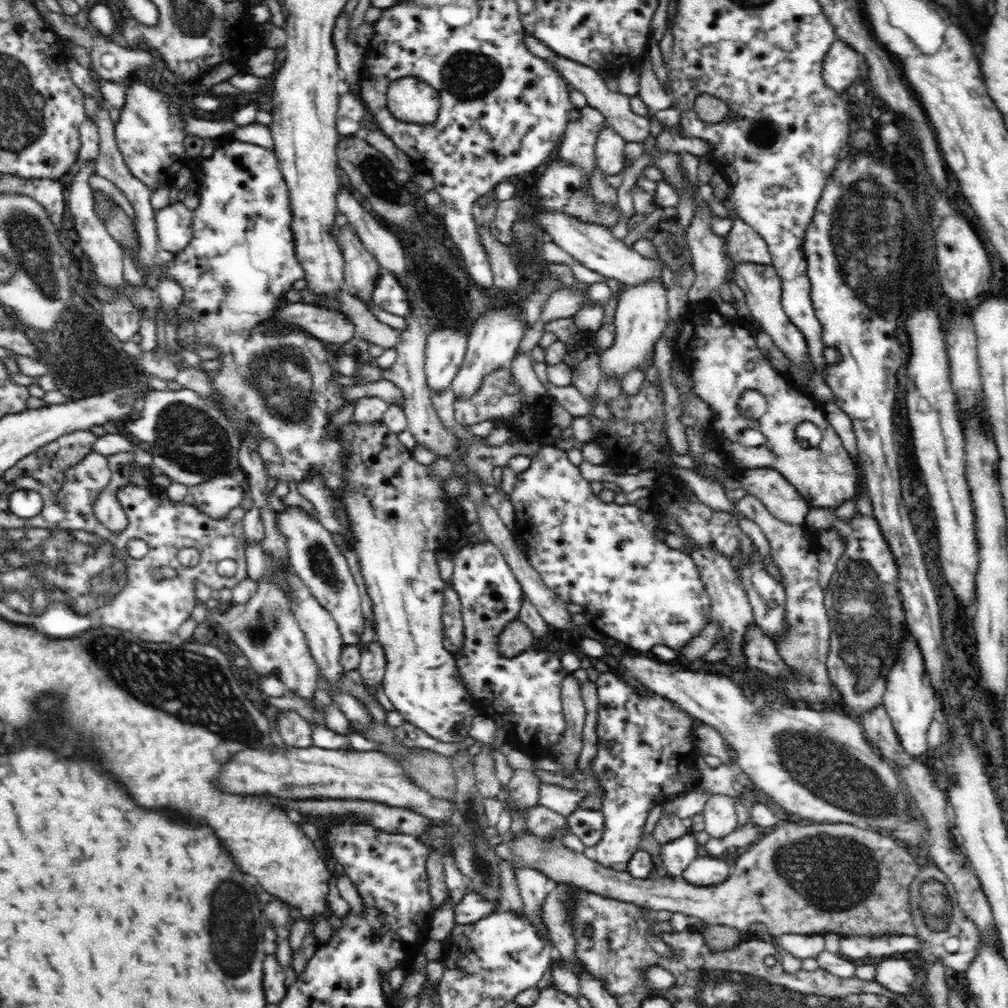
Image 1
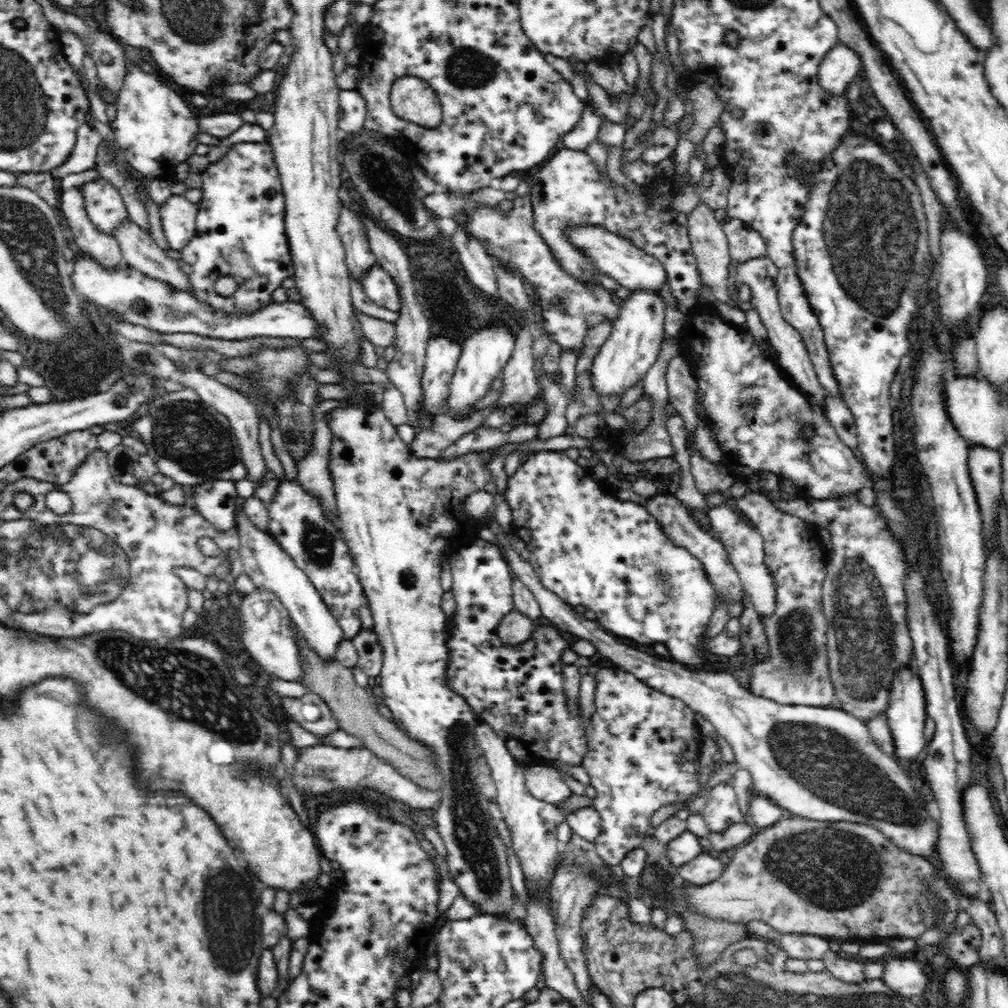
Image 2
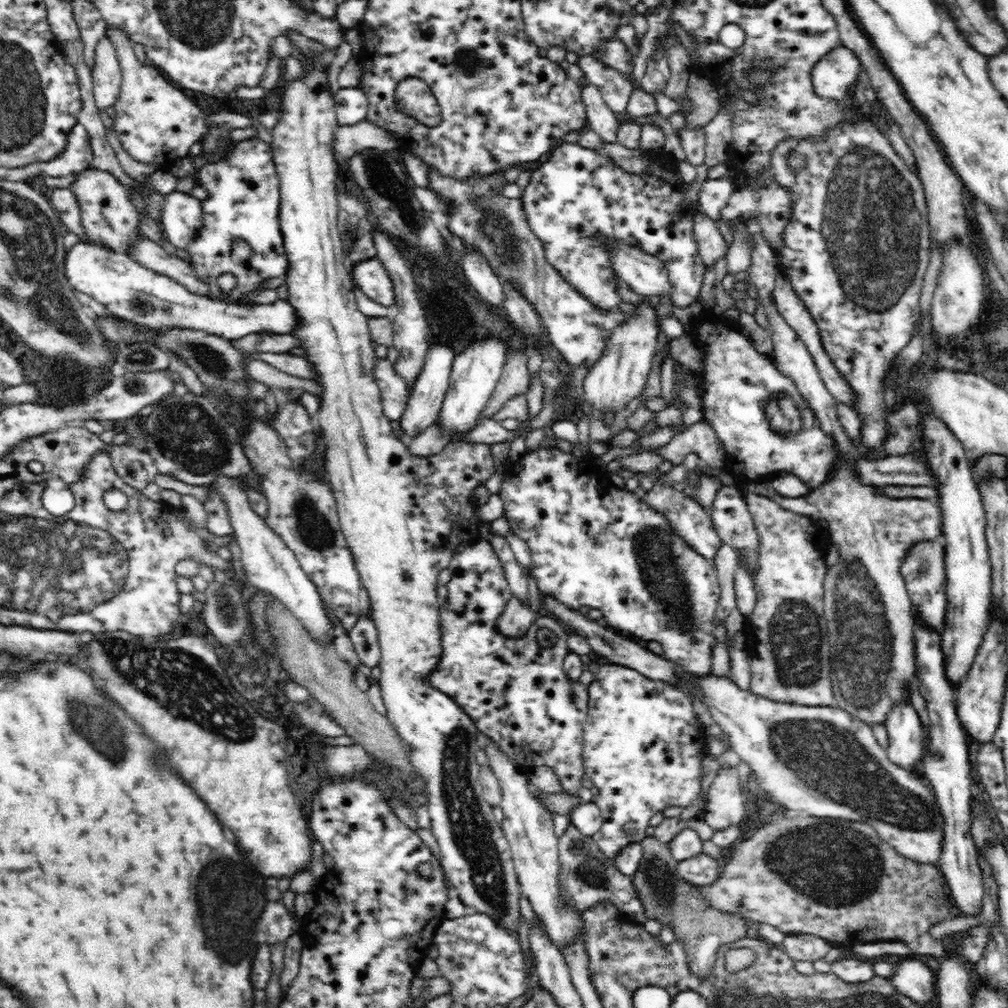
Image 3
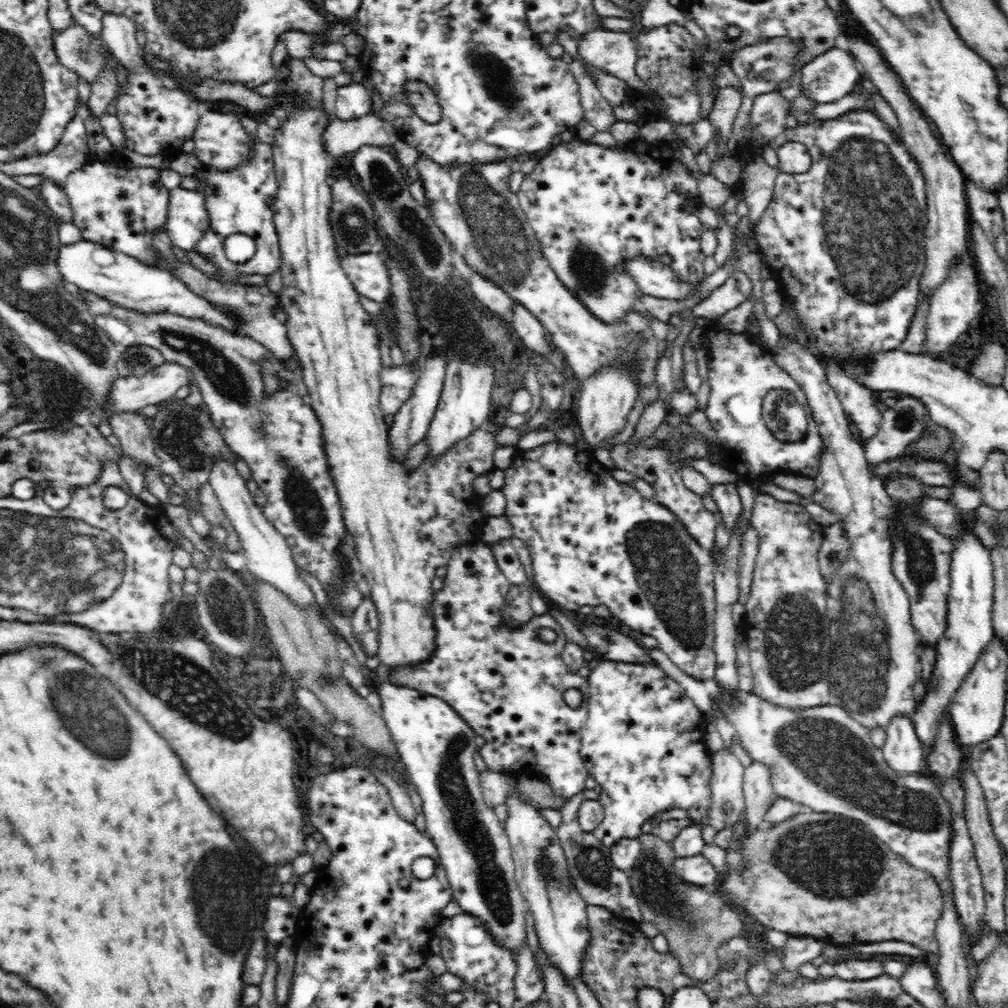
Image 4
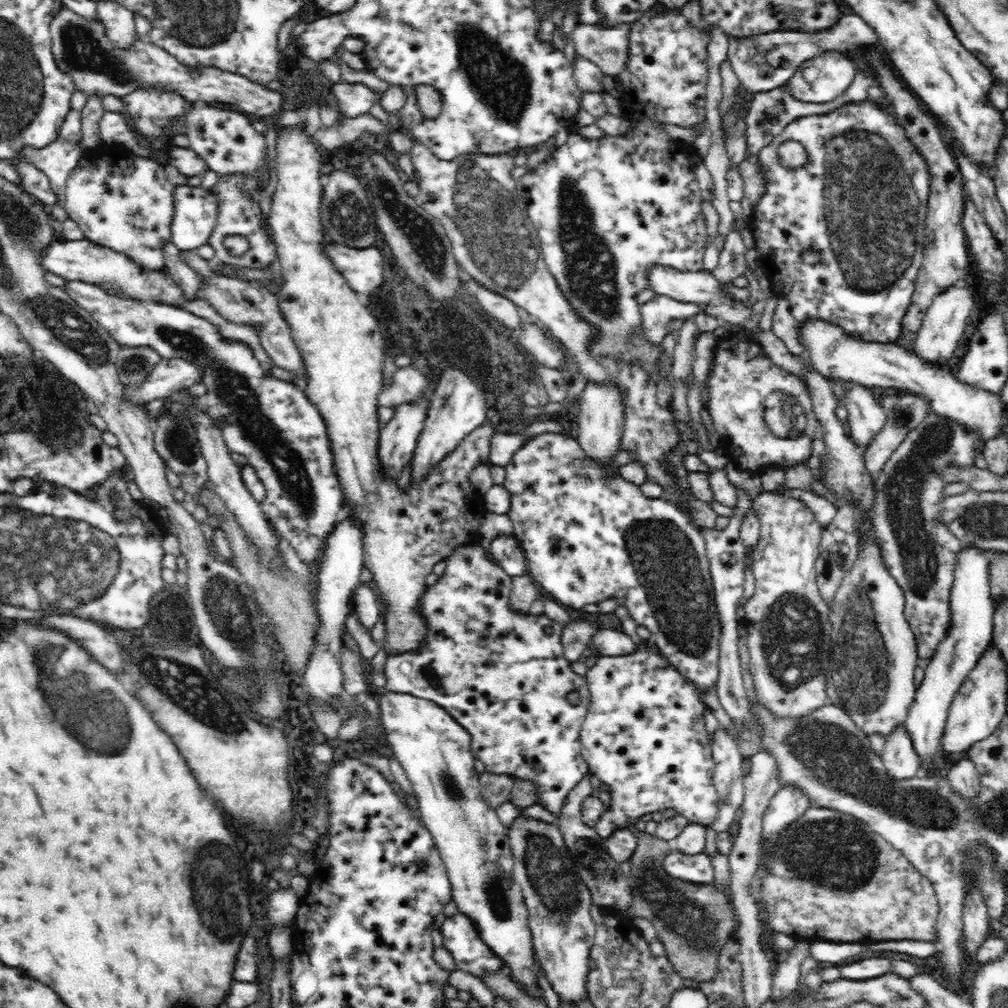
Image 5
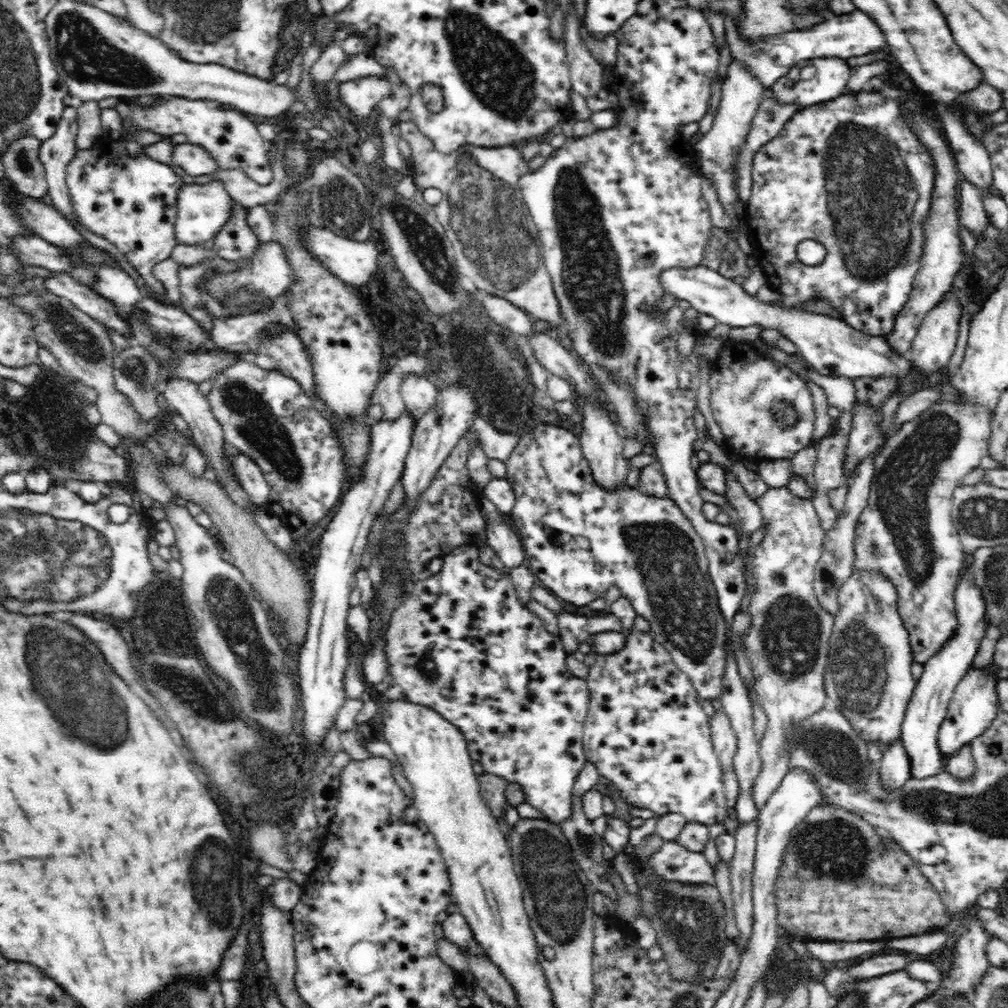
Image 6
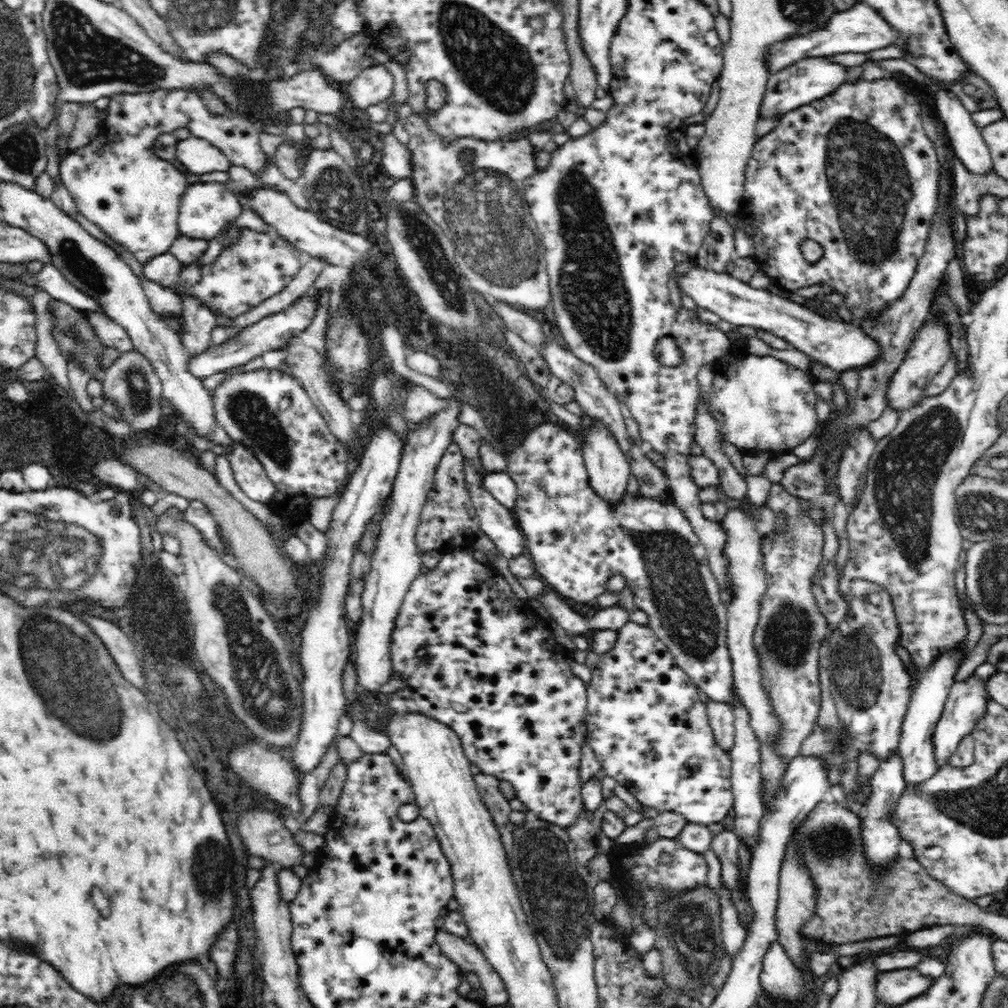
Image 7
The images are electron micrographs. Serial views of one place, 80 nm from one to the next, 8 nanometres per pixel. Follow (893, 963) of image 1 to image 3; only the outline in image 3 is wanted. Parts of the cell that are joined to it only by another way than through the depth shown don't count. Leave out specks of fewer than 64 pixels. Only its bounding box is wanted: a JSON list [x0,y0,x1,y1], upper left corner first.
[888,958,936,1002]

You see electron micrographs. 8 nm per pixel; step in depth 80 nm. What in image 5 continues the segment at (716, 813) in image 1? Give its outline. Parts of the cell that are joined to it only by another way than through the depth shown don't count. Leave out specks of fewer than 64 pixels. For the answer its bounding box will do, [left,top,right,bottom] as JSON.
[712,729,745,832]

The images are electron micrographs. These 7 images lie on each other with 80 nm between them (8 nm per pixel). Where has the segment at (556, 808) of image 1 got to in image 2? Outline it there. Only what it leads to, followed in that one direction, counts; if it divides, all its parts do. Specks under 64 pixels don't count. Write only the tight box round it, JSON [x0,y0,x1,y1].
[525,764,574,808]

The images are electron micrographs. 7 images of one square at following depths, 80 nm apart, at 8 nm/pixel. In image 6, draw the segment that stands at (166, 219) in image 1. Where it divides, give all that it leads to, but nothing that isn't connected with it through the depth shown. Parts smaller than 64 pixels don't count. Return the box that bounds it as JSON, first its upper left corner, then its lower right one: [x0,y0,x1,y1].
[174,182,232,245]

